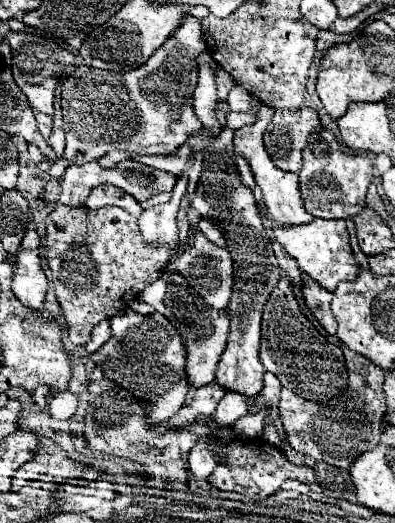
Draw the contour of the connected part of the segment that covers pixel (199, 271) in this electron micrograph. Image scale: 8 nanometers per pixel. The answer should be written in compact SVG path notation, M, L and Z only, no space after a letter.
M200 231L194 237L194 245L182 253L174 263L168 265L168 269L180 271L186 281L200 293L204 295L204 299L214 307L214 309L226 309L228 301L230 301L230 293L232 293L232 257L226 249L210 243Z

